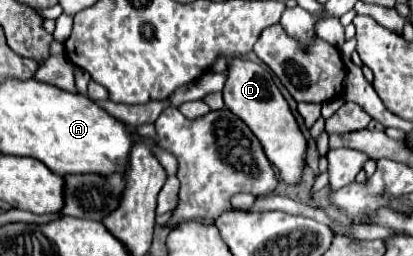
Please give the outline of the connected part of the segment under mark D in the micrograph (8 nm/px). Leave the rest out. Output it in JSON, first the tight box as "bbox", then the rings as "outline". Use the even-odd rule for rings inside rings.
{"bbox":[223,59,307,185],"outline":[[[233,59],[227,83],[223,87],[223,99],[225,107],[229,107],[239,119],[247,123],[247,127],[255,133],[255,137],[261,141],[263,151],[269,159],[269,163],[279,171],[279,177],[287,185],[299,185],[301,175],[307,167],[307,139],[303,131],[299,129],[289,103],[277,89],[273,75],[267,67],[247,61],[247,59]]]}

